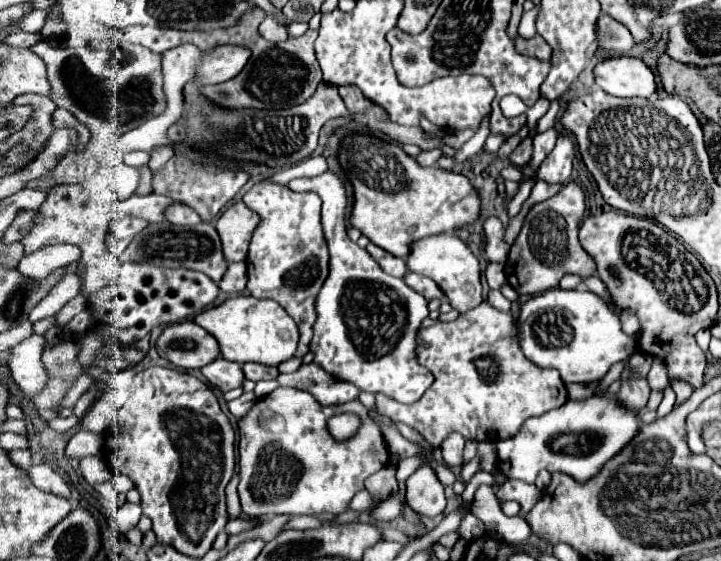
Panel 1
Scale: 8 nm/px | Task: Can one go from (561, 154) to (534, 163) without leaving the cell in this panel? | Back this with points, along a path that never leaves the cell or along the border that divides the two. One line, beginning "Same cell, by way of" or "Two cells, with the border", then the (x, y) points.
Two cells, with the border (537, 170), (542, 161), (548, 156), (548, 153), (556, 146), (556, 141), (562, 131)

